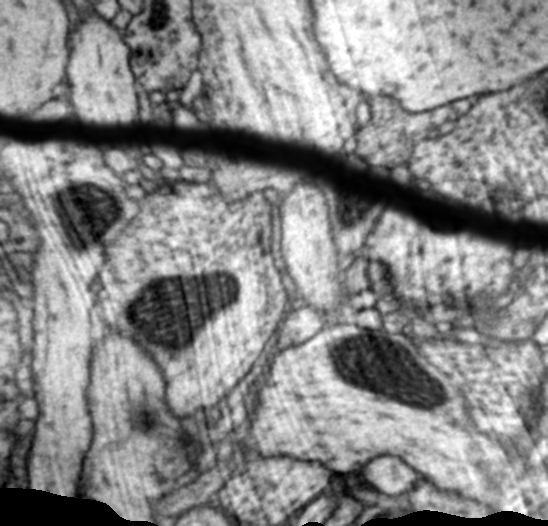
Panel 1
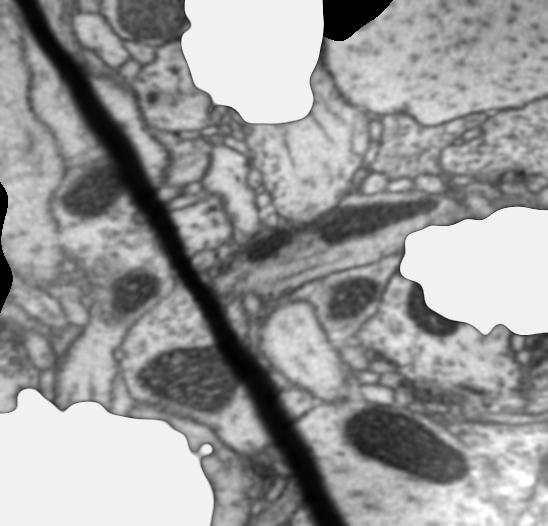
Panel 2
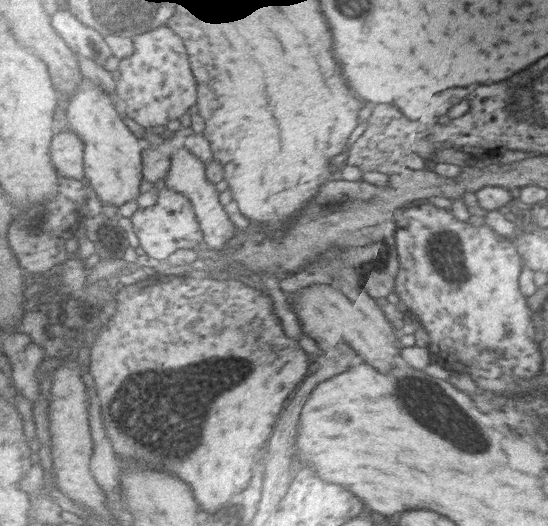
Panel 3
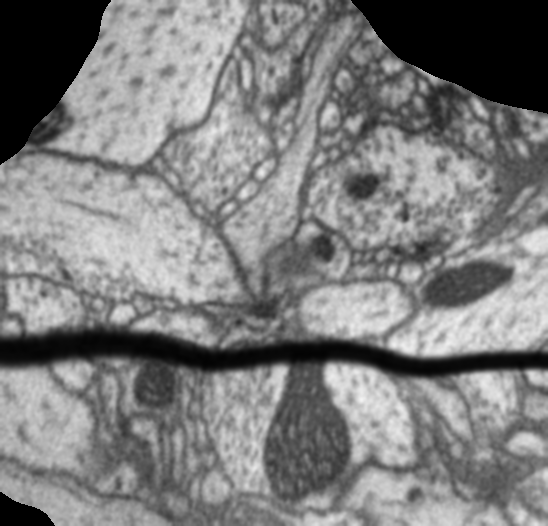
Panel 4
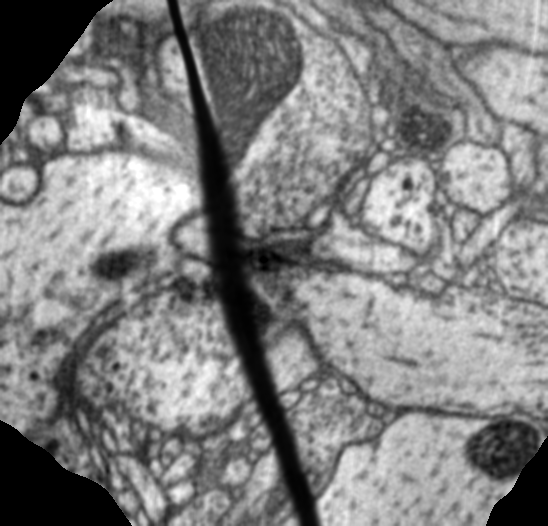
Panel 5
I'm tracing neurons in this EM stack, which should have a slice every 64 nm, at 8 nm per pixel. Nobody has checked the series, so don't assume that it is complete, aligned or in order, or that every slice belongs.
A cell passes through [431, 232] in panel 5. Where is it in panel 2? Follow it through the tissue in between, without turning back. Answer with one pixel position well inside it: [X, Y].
[189, 233]

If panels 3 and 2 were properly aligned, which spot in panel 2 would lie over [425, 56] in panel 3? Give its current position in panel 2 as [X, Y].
[435, 66]

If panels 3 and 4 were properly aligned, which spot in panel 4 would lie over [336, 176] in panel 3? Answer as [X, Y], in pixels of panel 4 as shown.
[214, 224]

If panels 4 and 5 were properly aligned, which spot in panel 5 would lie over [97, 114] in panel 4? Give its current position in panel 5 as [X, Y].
[444, 451]

